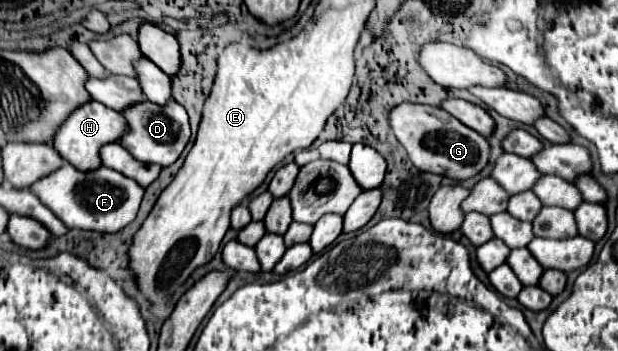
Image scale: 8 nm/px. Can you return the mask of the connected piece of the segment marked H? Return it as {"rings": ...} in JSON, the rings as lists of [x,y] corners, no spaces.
{"rings":[[[89,100],[87,104],[75,108],[65,118],[65,124],[61,124],[61,128],[53,136],[53,146],[61,154],[61,158],[65,158],[75,168],[87,172],[101,166],[99,148],[107,142],[115,142],[117,138],[121,138],[123,132],[125,132],[125,118],[121,116],[121,112],[113,112],[111,108],[105,108],[101,102]]]}

